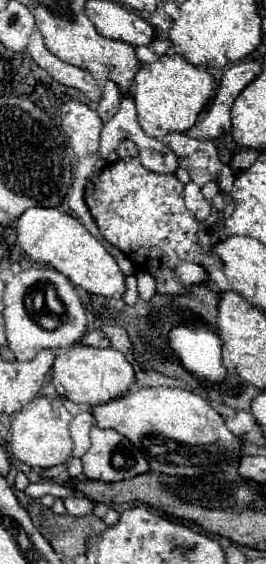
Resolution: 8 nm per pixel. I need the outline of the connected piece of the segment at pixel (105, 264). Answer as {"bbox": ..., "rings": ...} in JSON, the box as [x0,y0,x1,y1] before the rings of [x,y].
{"bbox":[18,208,126,298],"rings":[[[28,208],[18,218],[18,242],[24,248],[24,252],[36,260],[44,262],[64,276],[72,280],[72,284],[84,288],[90,294],[108,296],[108,298],[122,298],[126,292],[126,276],[118,268],[114,256],[102,248],[102,242],[94,238],[80,222],[78,218],[60,212],[58,208]]]}

